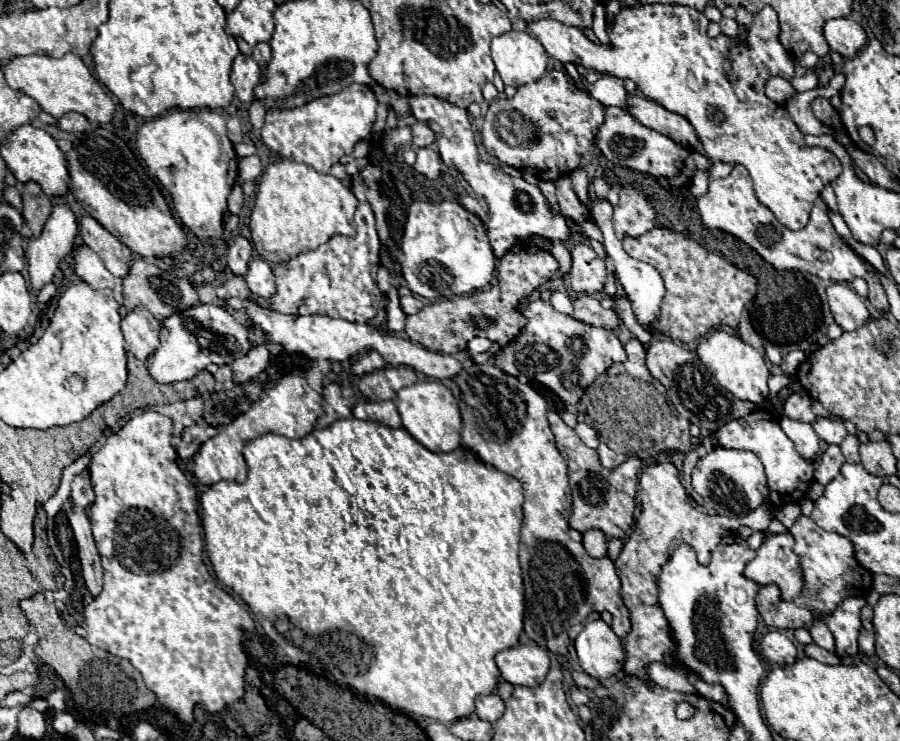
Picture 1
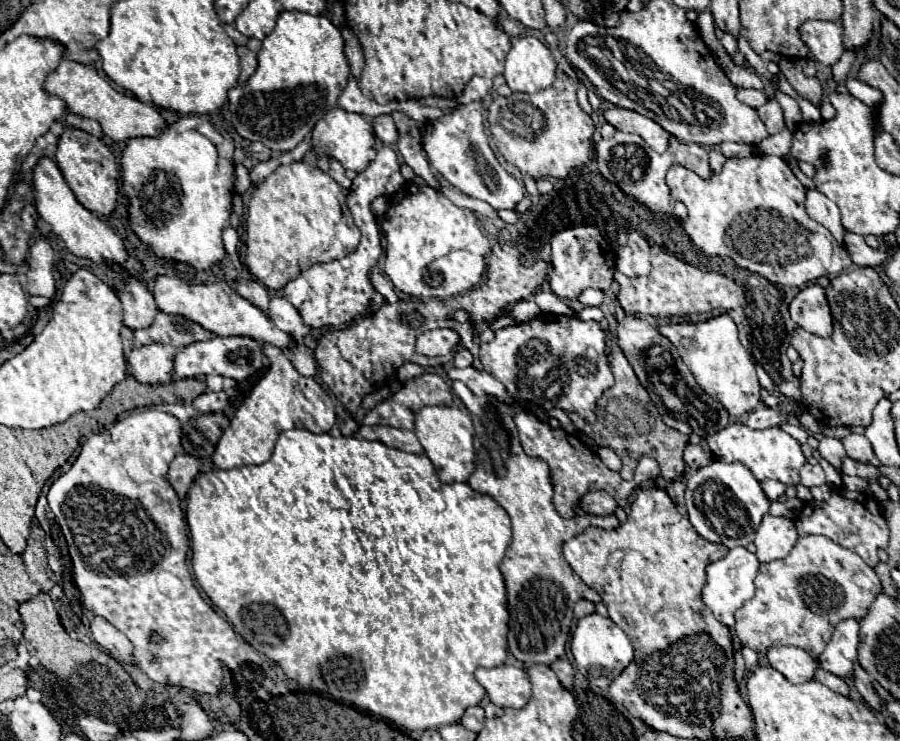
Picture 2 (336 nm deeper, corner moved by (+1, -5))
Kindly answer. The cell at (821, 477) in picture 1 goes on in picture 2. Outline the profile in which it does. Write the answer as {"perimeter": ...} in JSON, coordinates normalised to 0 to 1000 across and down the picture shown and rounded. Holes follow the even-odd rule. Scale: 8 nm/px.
{"perimeter":[[[896,625],[889,633],[889,652],[896,657],[904,657],[904,655],[916,655],[918,652],[918,641],[913,636],[911,628],[900,628]]]}

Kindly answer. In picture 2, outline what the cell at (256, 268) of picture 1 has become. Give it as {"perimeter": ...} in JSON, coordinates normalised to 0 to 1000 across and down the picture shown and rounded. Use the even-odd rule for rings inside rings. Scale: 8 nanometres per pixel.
{"perimeter":[[[302,401],[300,404],[300,433],[313,444],[316,449],[320,449],[322,455],[327,455],[329,463],[338,463],[338,455],[342,452],[344,441],[338,439],[333,422],[329,420],[329,414],[316,404],[316,401]]]}

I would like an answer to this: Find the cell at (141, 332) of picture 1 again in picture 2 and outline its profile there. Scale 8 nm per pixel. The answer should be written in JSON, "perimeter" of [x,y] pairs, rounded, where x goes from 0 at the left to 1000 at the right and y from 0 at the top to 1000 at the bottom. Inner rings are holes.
{"perimeter":[[[169,463],[156,471],[147,471],[147,476],[140,484],[147,498],[147,509],[151,509],[156,517],[176,520],[191,514],[193,479],[196,468],[182,463]]]}

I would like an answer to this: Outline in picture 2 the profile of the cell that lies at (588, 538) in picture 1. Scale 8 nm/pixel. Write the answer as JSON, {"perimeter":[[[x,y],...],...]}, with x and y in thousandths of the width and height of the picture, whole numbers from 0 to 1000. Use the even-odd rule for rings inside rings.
{"perimeter":[[[658,660],[653,663],[647,676],[644,676],[647,687],[651,692],[658,692],[658,695],[676,695],[676,692],[682,692],[684,687],[684,676],[678,665],[671,665],[671,663],[664,663],[664,660]]]}

